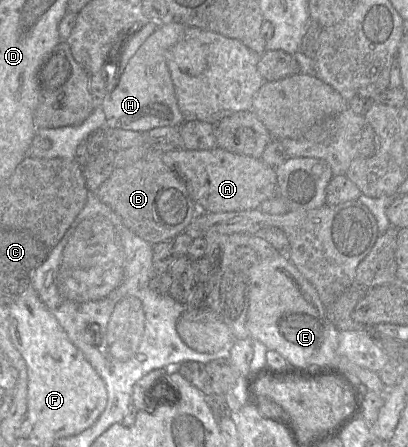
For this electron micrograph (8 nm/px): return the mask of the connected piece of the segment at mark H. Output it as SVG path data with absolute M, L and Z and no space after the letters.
M168 18L129 60L115 86L99 102L105 113L107 128L148 132L156 127L179 127L184 122L167 65L167 54L182 39L186 28L184 24Z

